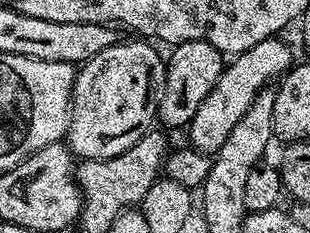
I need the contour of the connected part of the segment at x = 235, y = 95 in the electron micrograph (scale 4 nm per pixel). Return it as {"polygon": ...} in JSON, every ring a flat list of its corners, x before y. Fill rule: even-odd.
{"polygon":[[283,37,267,38,254,48,246,52,235,55,225,65,222,76,218,76,218,84,210,88,210,96,202,100,202,105,198,107,198,112,188,121,186,133,190,141,191,149,199,154,214,156,218,148,222,148,222,143,226,141,226,136,234,129,234,124,246,116,246,108,254,104,254,100,260,91,271,87,273,83,284,77,294,65,292,50,283,42],[273,81,273,82,272,82]]}

